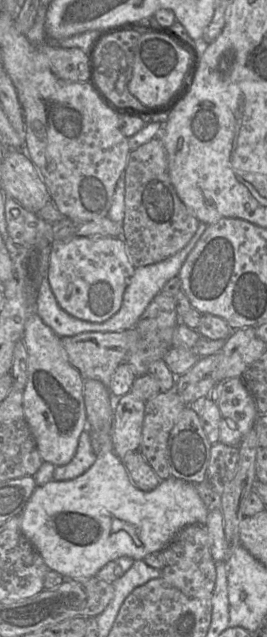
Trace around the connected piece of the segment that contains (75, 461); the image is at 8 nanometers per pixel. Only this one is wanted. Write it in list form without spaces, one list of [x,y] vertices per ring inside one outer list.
[[[84,430],[79,438],[78,447],[73,459],[67,465],[56,466],[53,480],[65,481],[84,474],[96,461],[88,430]]]

